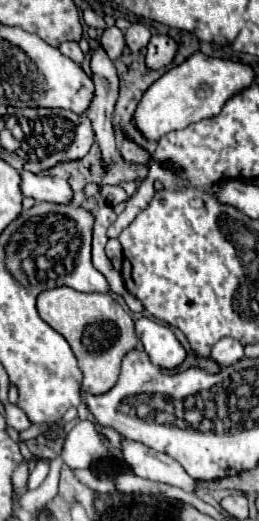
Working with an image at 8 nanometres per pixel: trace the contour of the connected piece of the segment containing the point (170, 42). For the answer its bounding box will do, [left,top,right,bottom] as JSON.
[145,36,177,70]

